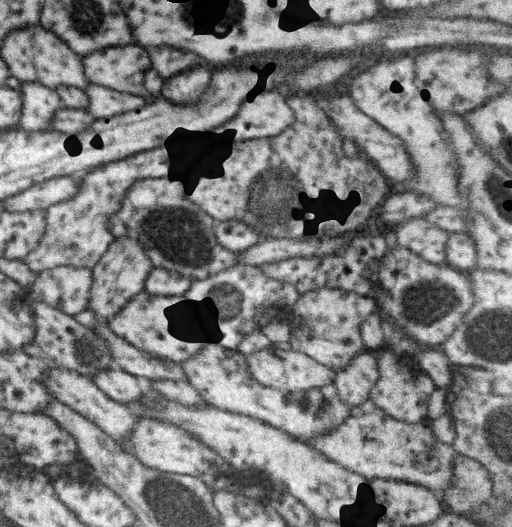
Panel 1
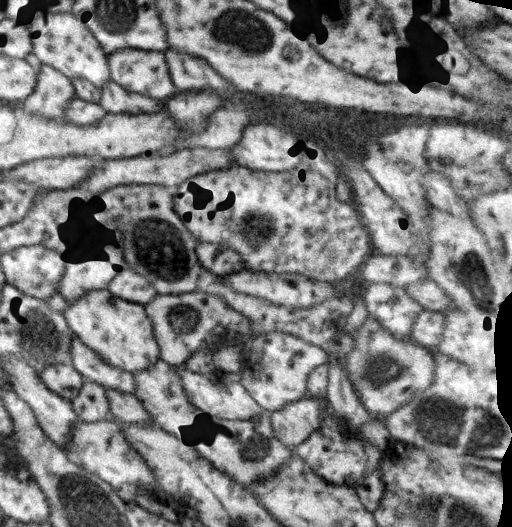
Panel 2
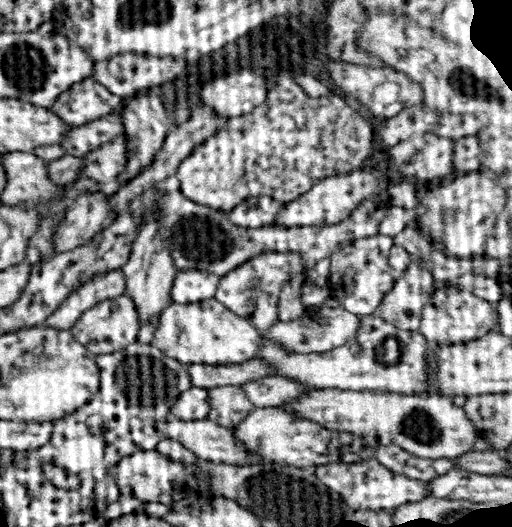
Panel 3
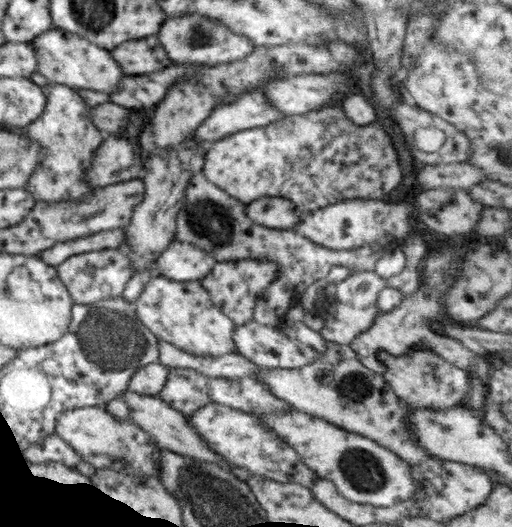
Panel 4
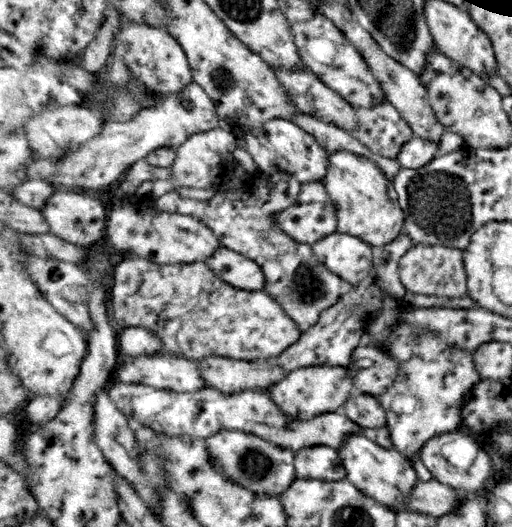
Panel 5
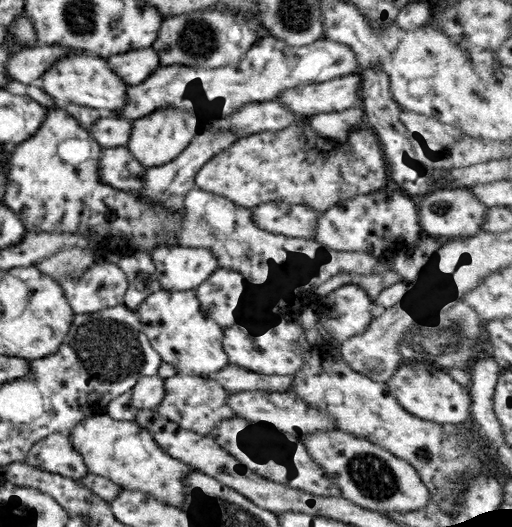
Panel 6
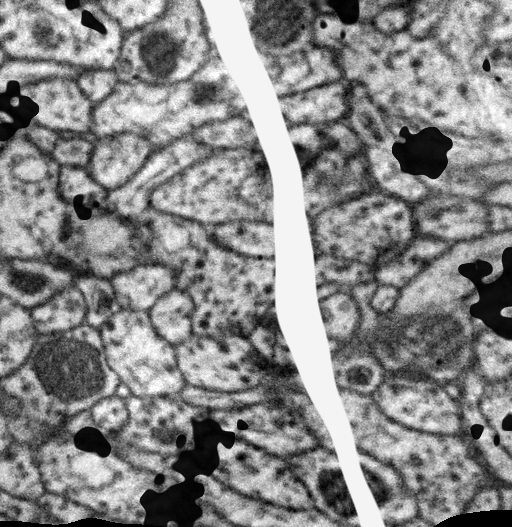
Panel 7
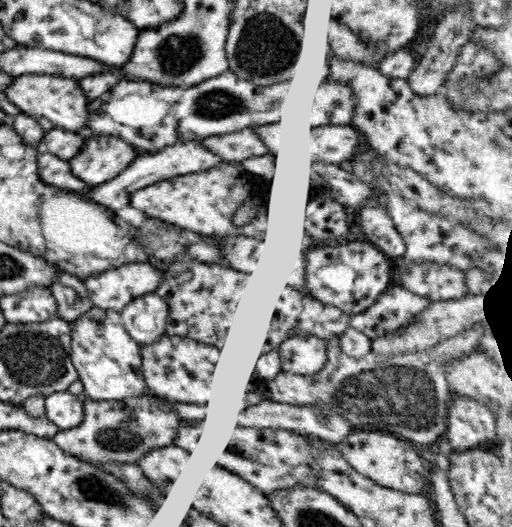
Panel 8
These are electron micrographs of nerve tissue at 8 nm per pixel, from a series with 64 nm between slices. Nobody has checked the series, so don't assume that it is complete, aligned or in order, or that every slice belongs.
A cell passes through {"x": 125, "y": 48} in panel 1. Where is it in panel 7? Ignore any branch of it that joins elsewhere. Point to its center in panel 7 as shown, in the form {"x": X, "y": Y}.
{"x": 96, "y": 86}

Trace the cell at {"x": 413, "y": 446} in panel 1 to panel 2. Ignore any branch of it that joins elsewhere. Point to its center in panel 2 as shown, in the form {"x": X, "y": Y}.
{"x": 296, "y": 498}

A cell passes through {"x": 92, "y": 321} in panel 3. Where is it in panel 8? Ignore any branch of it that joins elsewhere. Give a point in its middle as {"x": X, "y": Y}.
{"x": 37, "y": 305}

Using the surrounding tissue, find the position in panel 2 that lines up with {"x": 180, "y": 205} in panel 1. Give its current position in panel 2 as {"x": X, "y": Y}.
{"x": 164, "y": 216}

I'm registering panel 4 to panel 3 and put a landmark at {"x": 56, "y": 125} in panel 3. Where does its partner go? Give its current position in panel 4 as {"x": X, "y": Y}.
{"x": 106, "y": 69}

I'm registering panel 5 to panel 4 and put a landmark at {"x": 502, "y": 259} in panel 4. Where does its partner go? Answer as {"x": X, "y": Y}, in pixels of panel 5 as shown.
{"x": 43, "y": 155}

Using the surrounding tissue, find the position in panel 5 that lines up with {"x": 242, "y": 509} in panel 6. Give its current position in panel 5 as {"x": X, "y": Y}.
{"x": 369, "y": 9}

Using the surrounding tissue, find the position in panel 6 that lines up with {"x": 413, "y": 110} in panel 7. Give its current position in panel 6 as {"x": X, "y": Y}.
{"x": 427, "y": 104}

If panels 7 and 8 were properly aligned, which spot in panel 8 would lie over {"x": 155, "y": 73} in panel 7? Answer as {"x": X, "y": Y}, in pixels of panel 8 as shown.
{"x": 165, "y": 78}

